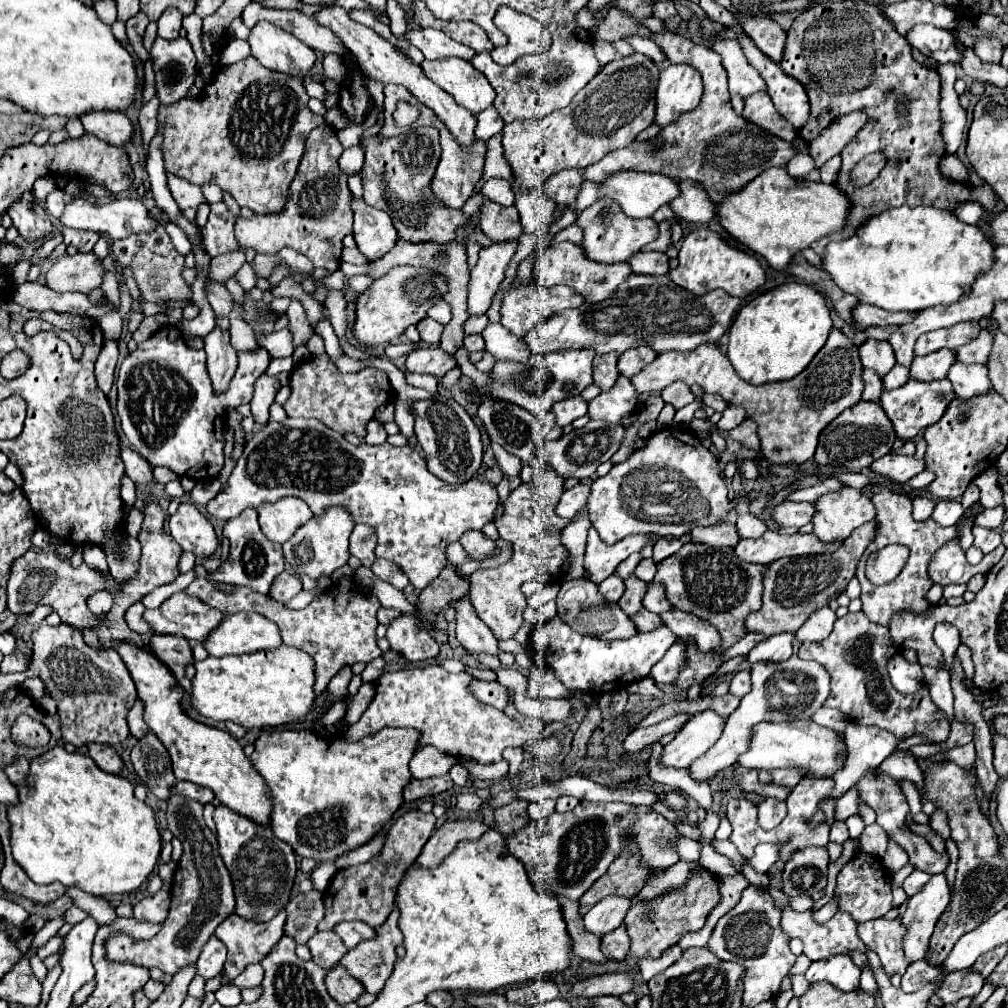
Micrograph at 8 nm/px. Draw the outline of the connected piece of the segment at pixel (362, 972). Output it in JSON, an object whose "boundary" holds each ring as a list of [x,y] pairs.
{"boundary":[[[396,904],[396,908],[392,910],[390,918],[388,918],[382,926],[374,928],[374,932],[376,932],[374,940],[362,940],[362,944],[358,944],[358,948],[348,950],[346,956],[342,958],[342,966],[344,966],[344,968],[364,986],[364,990],[370,992],[370,994],[378,994],[378,992],[384,988],[384,984],[386,984],[386,980],[390,978],[390,974],[394,972],[396,946],[402,944],[402,930],[398,928],[398,904]]]}

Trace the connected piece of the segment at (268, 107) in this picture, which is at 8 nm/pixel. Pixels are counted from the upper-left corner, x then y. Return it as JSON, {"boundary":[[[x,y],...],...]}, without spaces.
{"boundary":[[[252,56],[236,64],[216,66],[214,80],[210,78],[200,98],[194,102],[180,100],[170,106],[160,106],[158,122],[166,126],[162,144],[166,170],[198,186],[214,182],[222,190],[228,190],[240,206],[246,206],[258,214],[280,212],[288,196],[288,186],[294,180],[302,160],[306,136],[324,122],[322,116],[308,110],[308,100],[310,96],[304,88],[304,76],[270,72]]]}

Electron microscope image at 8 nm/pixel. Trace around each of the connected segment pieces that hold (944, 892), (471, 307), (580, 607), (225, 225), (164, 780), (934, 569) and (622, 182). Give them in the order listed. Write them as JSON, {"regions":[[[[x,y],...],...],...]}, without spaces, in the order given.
{"regions":[[[[932,874],[930,884],[924,884],[918,894],[914,894],[902,916],[902,924],[908,928],[904,938],[904,952],[910,962],[922,960],[928,940],[934,932],[938,916],[950,902],[950,890],[944,874]]],[[[506,240],[506,244],[490,244],[480,250],[480,260],[472,268],[468,284],[468,312],[484,314],[492,302],[494,292],[504,280],[504,272],[516,254],[518,240]]],[[[582,578],[566,580],[560,584],[560,592],[556,596],[556,608],[558,608],[558,616],[562,620],[566,620],[580,634],[606,638],[606,640],[630,638],[630,636],[638,634],[638,630],[634,628],[634,622],[622,612],[622,608],[618,608],[616,602],[606,604],[602,594],[598,592],[598,586],[594,582],[582,580]]],[[[224,202],[210,204],[210,218],[202,230],[206,252],[210,256],[220,256],[226,252],[240,250],[240,244],[234,236],[234,216],[228,212]]],[[[148,732],[144,738],[140,738],[140,744],[136,744],[130,752],[130,760],[142,784],[146,784],[154,796],[166,800],[168,788],[176,782],[176,778],[172,772],[170,754],[154,732]]],[[[984,507],[979,508],[978,510],[971,508],[966,509],[964,514],[962,515],[962,518],[960,518],[960,520],[958,520],[958,524],[956,524],[956,538],[954,538],[954,540],[950,540],[948,544],[944,544],[944,546],[942,546],[942,548],[940,548],[940,550],[938,550],[936,554],[934,554],[934,558],[932,558],[932,562],[930,562],[930,578],[932,578],[934,582],[938,582],[938,584],[942,584],[942,586],[948,586],[948,584],[966,584],[966,582],[968,582],[968,580],[970,580],[970,578],[972,578],[974,574],[987,574],[993,567],[992,565],[997,564],[1002,558],[1006,551],[1006,547],[1003,544],[1000,544],[992,552],[984,555],[981,562],[974,566],[966,562],[966,558],[964,558],[964,552],[960,550],[959,538],[962,519],[964,518],[964,516],[976,517],[976,515],[982,512],[983,509]]],[[[620,170],[604,180],[604,192],[600,196],[618,200],[630,218],[648,218],[660,206],[670,204],[678,192],[680,182],[672,176]]]]}

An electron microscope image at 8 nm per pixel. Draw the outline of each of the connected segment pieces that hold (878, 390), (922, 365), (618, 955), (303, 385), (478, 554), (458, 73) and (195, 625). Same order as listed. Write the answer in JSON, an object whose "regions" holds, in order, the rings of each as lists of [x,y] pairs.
{"regions":[[[[864,368],[862,370],[862,382],[864,382],[862,400],[874,400],[874,402],[878,402],[880,394],[882,394],[882,378],[874,370]]],[[[942,348],[938,352],[932,352],[928,356],[916,358],[910,366],[910,376],[916,380],[940,380],[946,378],[946,372],[950,370],[950,366],[954,364],[954,352]]],[[[618,926],[614,932],[602,936],[602,952],[612,960],[624,960],[630,946],[630,938],[624,926]]],[[[310,356],[292,370],[292,396],[284,410],[292,418],[318,418],[336,432],[352,432],[364,436],[364,424],[374,416],[376,406],[394,400],[394,390],[388,376],[376,368],[366,368],[354,374],[342,374],[328,356]]],[[[482,530],[464,532],[460,538],[460,544],[466,548],[466,552],[472,556],[472,560],[484,560],[496,548],[496,544],[490,538],[486,538]]],[[[446,58],[436,62],[424,60],[420,66],[428,80],[434,80],[434,84],[448,92],[456,104],[466,110],[478,114],[494,104],[496,92],[470,62],[462,58]]],[[[184,590],[172,594],[162,602],[162,606],[144,612],[144,620],[156,634],[184,636],[200,644],[206,642],[206,636],[214,632],[224,618],[224,612],[210,608],[210,604],[202,604],[202,600],[186,594]]]]}

